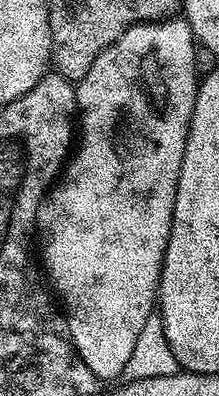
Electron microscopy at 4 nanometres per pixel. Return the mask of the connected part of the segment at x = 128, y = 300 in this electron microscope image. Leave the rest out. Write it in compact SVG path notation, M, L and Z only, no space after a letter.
M173 16L162 22L150 22L130 27L119 40L107 46L97 56L94 64L90 64L90 72L86 72L86 76L81 78L76 86L76 105L79 114L78 130L79 133L80 130L84 133L84 139L81 142L79 139L70 161L65 165L58 181L40 201L40 207L36 213L38 254L42 259L43 273L50 283L55 297L59 299L66 311L68 331L72 337L72 342L76 345L78 356L82 356L86 368L90 368L90 372L94 372L97 380L116 377L119 379L123 375L126 360L130 360L130 352L134 352L134 343L138 341L138 336L142 333L142 327L145 326L146 320L158 306L160 273L164 263L164 253L170 240L178 176L186 152L188 125L194 112L194 100L198 89L198 77L195 72L196 48L197 43L193 39L192 29L188 27L187 22L184 21L183 17Z

